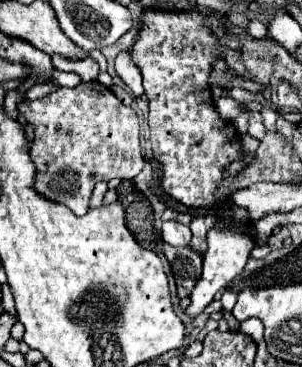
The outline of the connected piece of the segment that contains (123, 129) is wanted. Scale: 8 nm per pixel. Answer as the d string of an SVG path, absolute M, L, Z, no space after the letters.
M98 81L80 83L74 89L60 87L54 93L36 99L36 101L20 101L18 105L20 115L26 117L26 121L34 127L34 141L30 149L30 157L36 165L36 193L42 197L48 197L50 201L66 205L74 215L84 215L88 211L88 201L94 185L98 181L108 179L134 179L142 167L144 157L140 151L140 139L138 139L138 115L132 107L122 105L116 95L100 85Z

